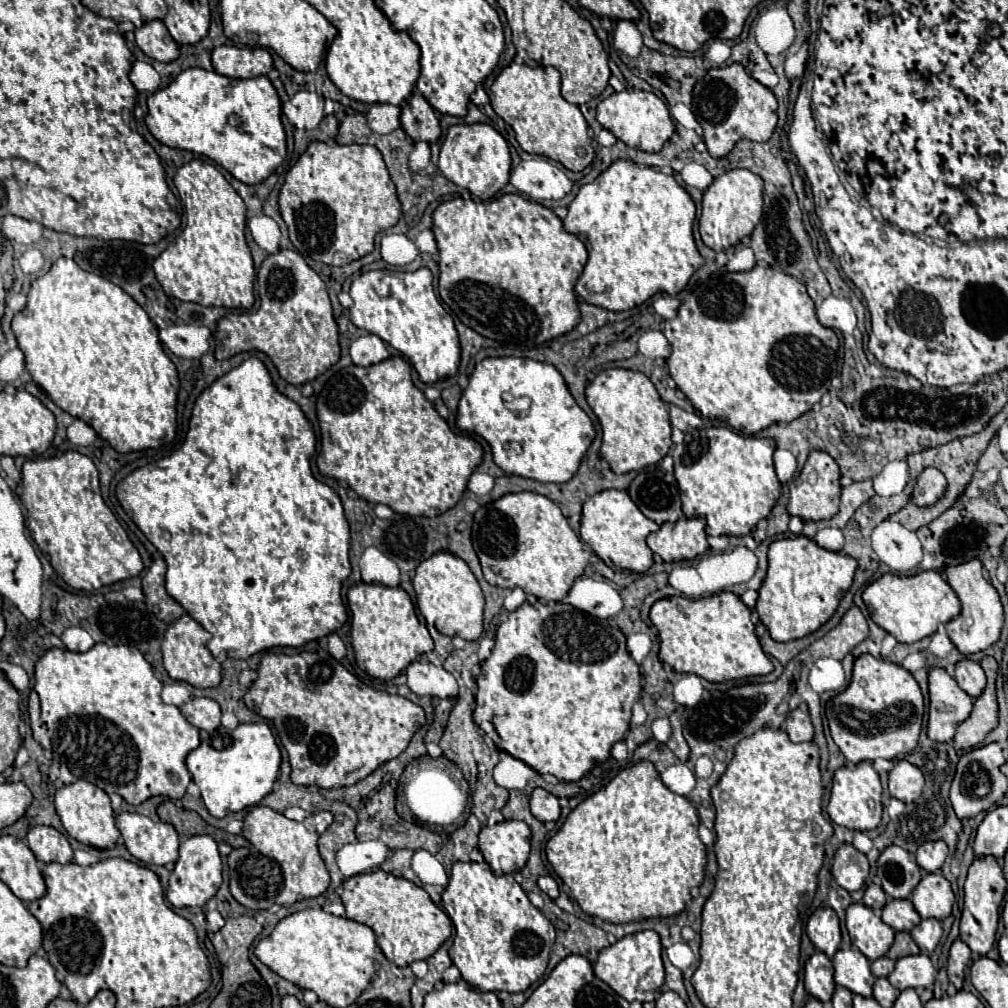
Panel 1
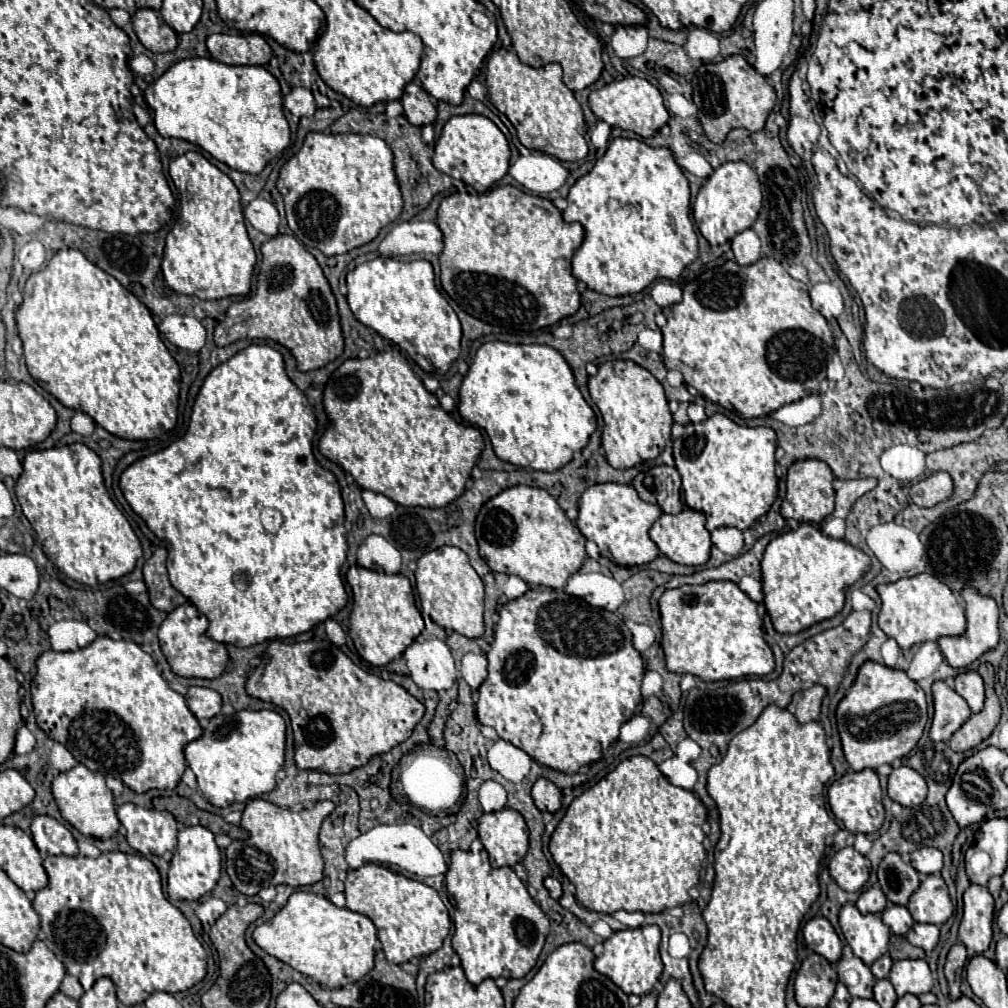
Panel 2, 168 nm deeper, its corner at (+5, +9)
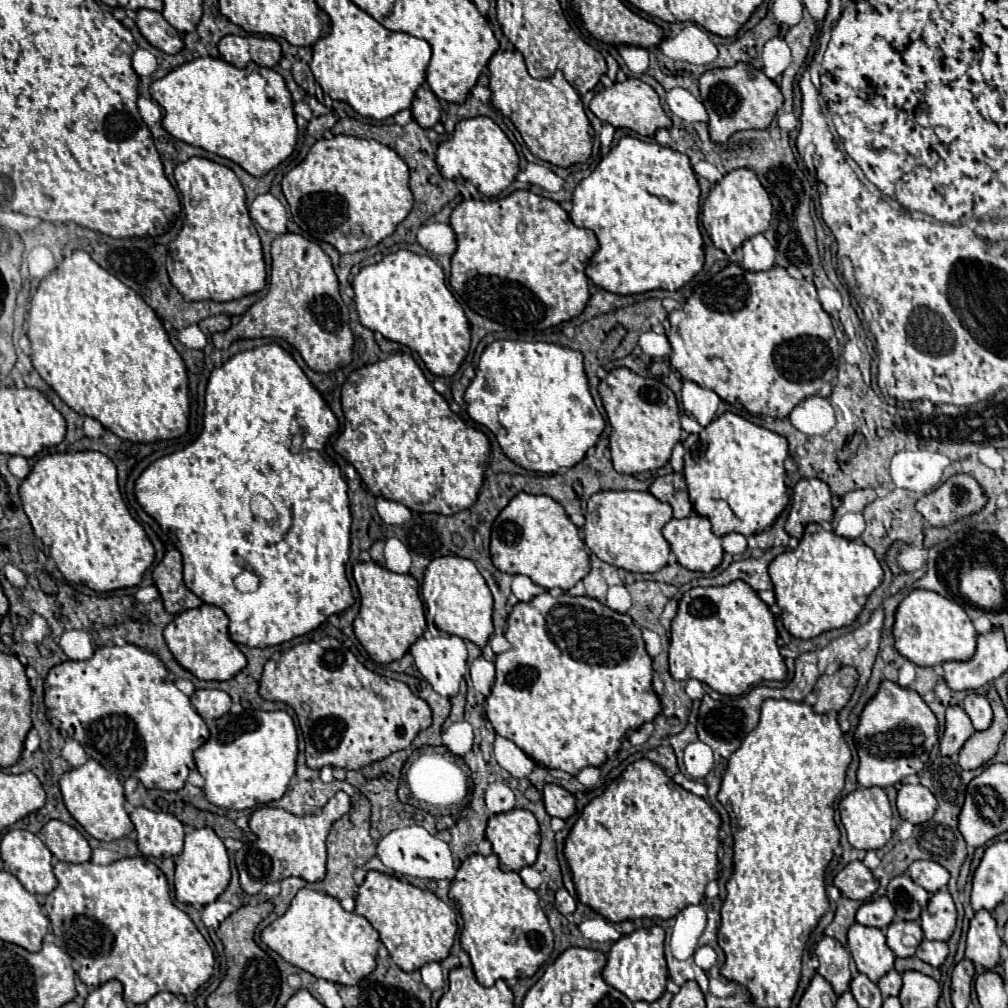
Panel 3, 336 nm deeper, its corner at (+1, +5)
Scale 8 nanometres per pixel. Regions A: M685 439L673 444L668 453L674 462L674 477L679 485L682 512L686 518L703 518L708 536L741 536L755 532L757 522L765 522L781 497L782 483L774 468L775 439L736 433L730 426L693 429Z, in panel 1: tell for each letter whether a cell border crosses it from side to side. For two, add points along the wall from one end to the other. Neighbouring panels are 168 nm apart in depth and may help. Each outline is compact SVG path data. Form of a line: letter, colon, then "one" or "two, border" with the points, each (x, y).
A: one

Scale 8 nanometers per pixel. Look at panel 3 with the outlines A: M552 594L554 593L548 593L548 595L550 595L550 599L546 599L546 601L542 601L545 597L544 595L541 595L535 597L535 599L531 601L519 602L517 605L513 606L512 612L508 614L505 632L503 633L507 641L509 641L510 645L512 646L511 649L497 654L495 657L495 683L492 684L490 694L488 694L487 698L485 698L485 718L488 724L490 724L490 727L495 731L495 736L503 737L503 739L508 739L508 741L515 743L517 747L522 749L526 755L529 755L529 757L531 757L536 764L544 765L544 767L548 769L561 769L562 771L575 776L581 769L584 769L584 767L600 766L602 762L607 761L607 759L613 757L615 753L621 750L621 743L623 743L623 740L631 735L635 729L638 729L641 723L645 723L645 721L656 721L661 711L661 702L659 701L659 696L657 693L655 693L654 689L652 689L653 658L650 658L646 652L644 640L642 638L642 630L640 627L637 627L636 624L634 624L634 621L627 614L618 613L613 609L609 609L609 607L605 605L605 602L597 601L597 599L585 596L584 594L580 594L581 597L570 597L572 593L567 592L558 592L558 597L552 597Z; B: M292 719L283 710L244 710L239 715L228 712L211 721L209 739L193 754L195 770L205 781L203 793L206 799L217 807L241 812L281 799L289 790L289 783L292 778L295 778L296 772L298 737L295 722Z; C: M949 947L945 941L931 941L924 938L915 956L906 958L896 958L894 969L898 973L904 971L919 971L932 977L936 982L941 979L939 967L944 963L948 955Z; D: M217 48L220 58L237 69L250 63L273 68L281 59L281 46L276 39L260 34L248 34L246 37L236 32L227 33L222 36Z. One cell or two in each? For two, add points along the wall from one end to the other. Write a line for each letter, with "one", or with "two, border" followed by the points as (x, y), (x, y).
A: one
B: one
C: two, border (914, 956), (926, 962), (938, 968)
D: one

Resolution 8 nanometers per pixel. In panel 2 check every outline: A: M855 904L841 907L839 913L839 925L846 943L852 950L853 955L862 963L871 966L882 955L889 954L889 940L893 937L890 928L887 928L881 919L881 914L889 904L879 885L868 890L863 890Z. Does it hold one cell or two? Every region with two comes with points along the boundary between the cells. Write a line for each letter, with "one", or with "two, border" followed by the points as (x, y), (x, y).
A: two, border (855, 904), (857, 909), (863, 914), (869, 912), (880, 914)

